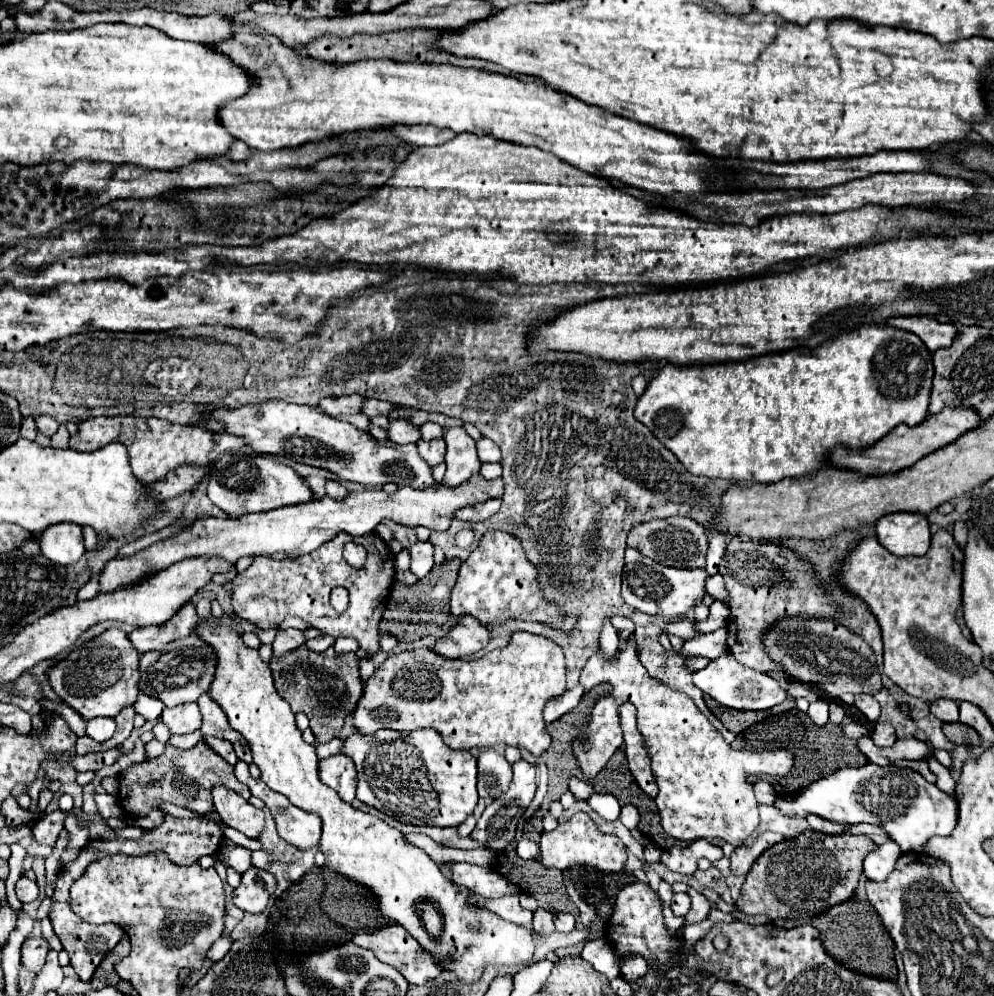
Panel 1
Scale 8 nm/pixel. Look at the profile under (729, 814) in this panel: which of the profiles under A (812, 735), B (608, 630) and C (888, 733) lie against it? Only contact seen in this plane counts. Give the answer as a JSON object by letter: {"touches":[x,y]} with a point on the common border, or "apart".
{"A":{"touches":[769,749]},"B":{"touches":[612,653]},"C":"apart"}

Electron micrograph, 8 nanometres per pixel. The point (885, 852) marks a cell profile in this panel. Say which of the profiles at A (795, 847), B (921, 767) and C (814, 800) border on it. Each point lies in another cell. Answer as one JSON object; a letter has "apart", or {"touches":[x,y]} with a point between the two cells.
{"A":{"touches":[865,856]},"B":"apart","C":{"touches":[898,844]}}

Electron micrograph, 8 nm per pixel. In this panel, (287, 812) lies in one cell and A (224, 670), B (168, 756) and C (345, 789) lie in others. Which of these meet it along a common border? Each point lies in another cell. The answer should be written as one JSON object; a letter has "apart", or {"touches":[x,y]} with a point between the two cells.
{"A":{"touches":[295,806]},"B":{"touches":[241,782]},"C":"apart"}

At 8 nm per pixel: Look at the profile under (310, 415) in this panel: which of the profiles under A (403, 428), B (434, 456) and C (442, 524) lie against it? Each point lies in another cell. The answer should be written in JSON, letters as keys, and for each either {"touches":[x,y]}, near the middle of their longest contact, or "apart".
{"A":{"touches":[401,444]},"B":{"touches":[422,457]},"C":{"touches":[414,487]}}

